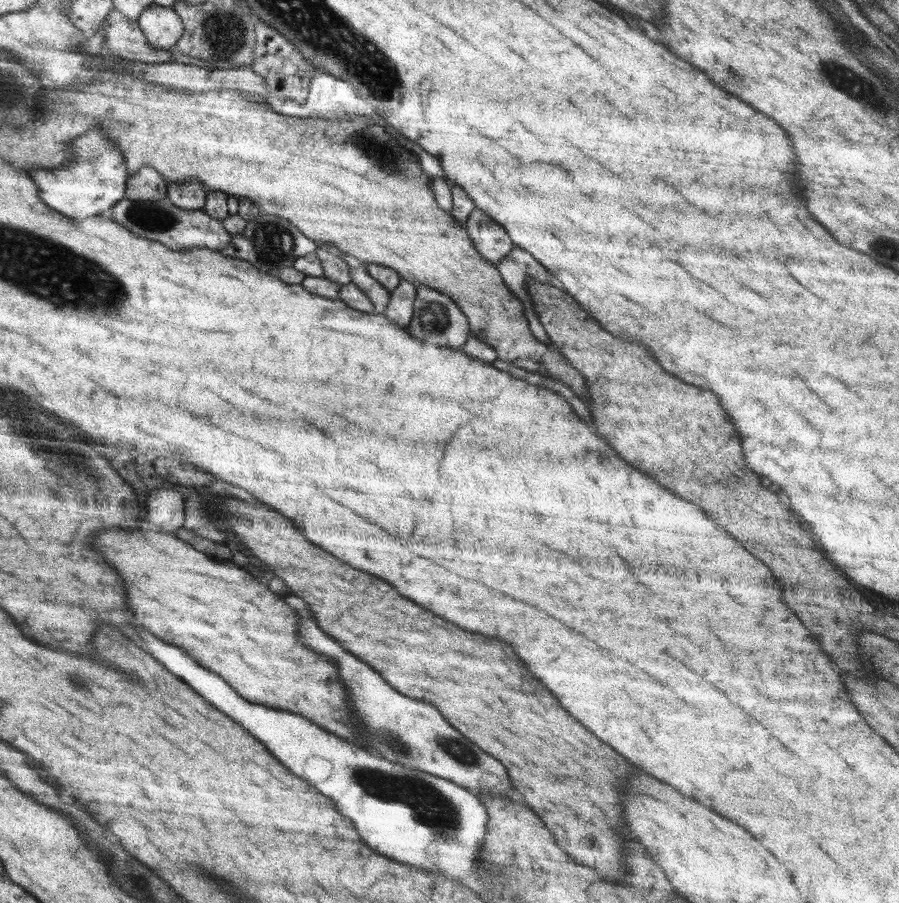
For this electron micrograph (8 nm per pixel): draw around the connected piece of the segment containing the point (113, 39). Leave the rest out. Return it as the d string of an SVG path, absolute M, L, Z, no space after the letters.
M115 8L106 16L98 30L104 32L104 45L111 55L120 56L128 61L172 63L171 51L175 51L174 48L152 47L137 21L126 18Z

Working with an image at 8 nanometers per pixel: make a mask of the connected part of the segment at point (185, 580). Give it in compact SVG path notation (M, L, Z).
M104 530L92 538L92 550L100 556L104 554L104 560L120 572L120 578L124 578L126 604L140 626L148 626L148 630L164 642L172 642L188 650L196 662L226 680L242 698L268 707L276 706L280 710L292 710L292 713L304 715L324 730L360 746L356 728L352 728L354 724L348 720L344 688L336 678L336 666L300 644L294 634L294 612L290 612L264 584L240 570L236 563L212 562L212 558L180 540L174 533L163 531Z

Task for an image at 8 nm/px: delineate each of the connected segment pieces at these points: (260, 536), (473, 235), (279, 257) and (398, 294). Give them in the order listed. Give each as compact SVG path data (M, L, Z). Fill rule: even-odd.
M236 497L224 498L218 502L218 509L215 512L215 516L218 516L217 524L223 527L223 530L234 531L236 538L244 544L244 554L252 554L256 556L260 562L264 562L280 580L284 580L284 584L288 586L290 594L302 598L308 606L310 606L310 612L312 616L316 618L316 624L320 626L320 630L324 630L328 636L332 636L338 644L342 644L350 654L354 654L356 658L360 658L362 662L366 662L368 666L372 666L392 688L400 690L404 696L410 696L410 698L416 698L416 700L422 700L422 702L430 702L438 712L442 712L442 716L460 732L464 734L470 742L474 742L478 748L482 748L486 754L494 756L508 772L508 778L512 782L512 786L516 788L516 791L522 794L522 798L526 800L526 804L530 809L533 809L535 813L540 817L540 820L547 826L548 830L556 836L556 844L566 850L576 862L580 864L586 864L586 866L592 866L594 870L598 870L600 874L604 876L618 876L620 870L622 870L622 862L620 862L620 838L618 838L618 832L622 832L624 824L622 824L622 810L618 806L618 788L620 788L620 778L626 776L626 770L628 770L628 764L622 756L618 756L610 746L606 746L604 742L600 742L596 736L592 736L580 722L576 722L560 704L556 704L556 698L552 698L552 694L548 694L548 690L544 690L544 686L540 686L540 682L536 682L536 678L532 678L532 674L528 674L528 670L524 670L524 664L520 662L520 658L514 654L514 650L500 642L500 640L492 640L492 638L484 638L482 634L472 634L468 630L462 630L438 616L434 616L432 612L416 606L414 602L402 598L396 590L392 590L388 584L384 584L380 578L372 576L372 574L364 574L356 568L350 568L348 564L332 558L328 552L320 550L318 546L312 546L310 542L306 542L304 538L300 538L300 530L296 530L296 526L292 526L292 522L288 522L286 518L282 518L280 514L268 510L266 506L260 506L256 503L248 503Z
M480 208L470 213L464 226L478 254L494 266L515 246L506 229Z
M259 211L258 216L247 220L242 233L234 235L221 253L224 256L246 260L260 271L270 272L270 270L291 268L297 258L314 252L316 248L316 242L294 228L290 221L278 215Z
M400 278L400 282L390 293L390 302L383 314L396 324L406 328L413 315L416 295L416 285Z

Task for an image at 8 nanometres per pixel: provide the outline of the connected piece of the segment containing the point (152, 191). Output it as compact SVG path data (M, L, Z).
M144 166L140 172L128 177L128 200L161 200L167 196L167 182L152 166Z

